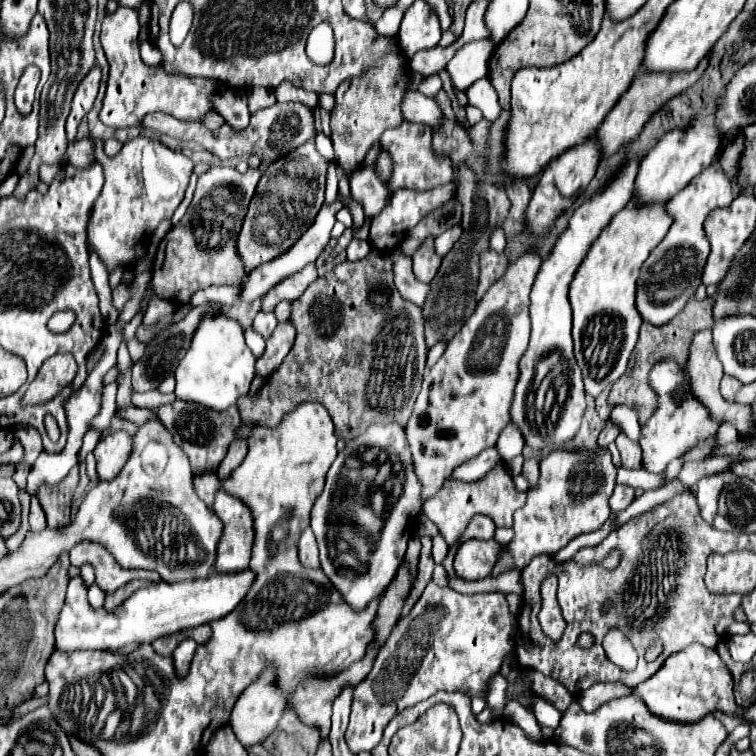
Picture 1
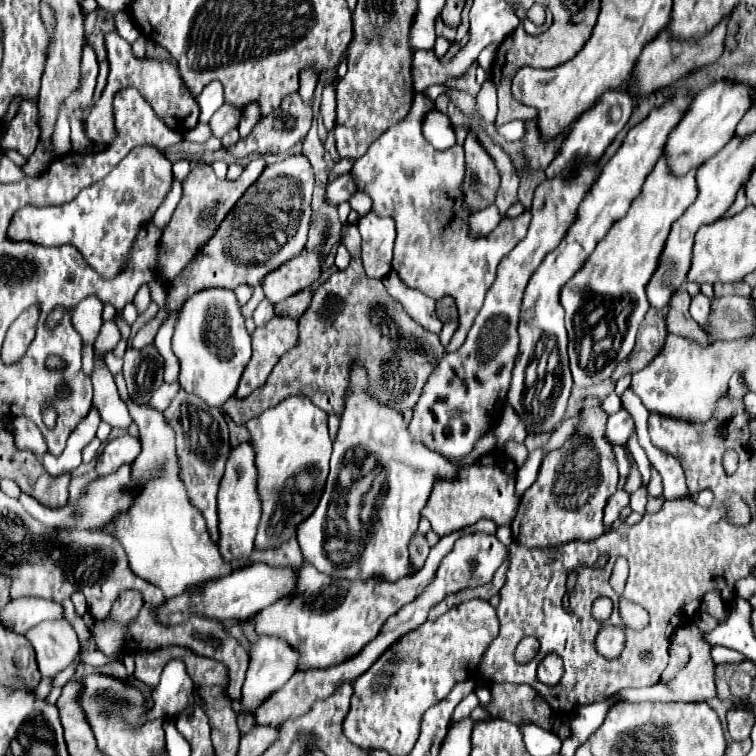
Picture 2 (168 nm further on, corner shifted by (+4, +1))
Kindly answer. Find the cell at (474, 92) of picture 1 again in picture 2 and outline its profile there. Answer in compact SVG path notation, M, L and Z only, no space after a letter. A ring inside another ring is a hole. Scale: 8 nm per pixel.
M518 121L518 123L510 123L510 125L504 125L504 127L498 127L498 133L508 139L508 141L514 141L514 139L522 139L524 137L524 123Z

